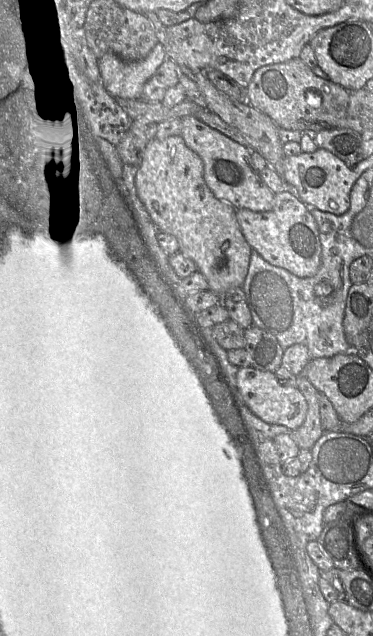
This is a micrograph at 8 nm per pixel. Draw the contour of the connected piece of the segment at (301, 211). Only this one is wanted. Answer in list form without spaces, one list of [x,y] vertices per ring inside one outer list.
[[[294,192],[275,194],[274,207],[270,211],[237,209],[236,218],[248,244],[267,262],[301,278],[317,273],[321,264],[318,226],[309,207]]]

